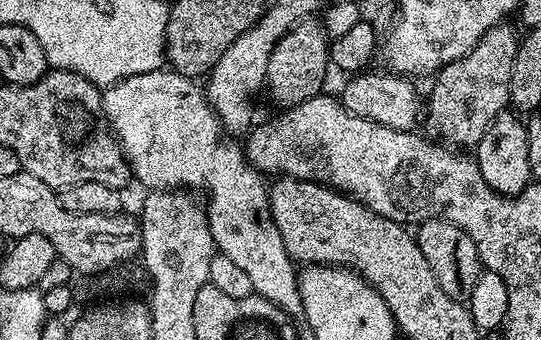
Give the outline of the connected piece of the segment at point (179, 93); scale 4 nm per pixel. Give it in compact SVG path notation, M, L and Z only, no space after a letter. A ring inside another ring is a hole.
M160 69L150 71L149 73L141 73L134 75L128 79L120 79L118 83L111 84L102 92L103 97L103 118L107 120L114 136L119 140L120 147L123 148L123 154L127 156L128 163L136 180L140 179L144 183L144 188L152 191L165 191L168 189L191 189L187 187L200 187L205 194L208 195L207 203L205 202L205 210L207 212L207 225L211 230L211 236L215 242L218 254L229 257L229 261L234 261L249 276L249 281L253 281L253 292L256 295L263 295L269 301L273 301L284 311L288 317L299 317L303 313L303 298L299 292L299 277L297 274L296 264L293 262L291 255L285 249L283 238L277 229L273 220L271 220L271 208L267 205L267 196L269 194L268 184L263 184L264 176L259 170L252 165L247 159L244 148L239 147L231 138L225 134L224 128L219 122L219 118L215 115L215 111L211 108L204 88L200 86L194 79L187 79L181 73L170 69Z

